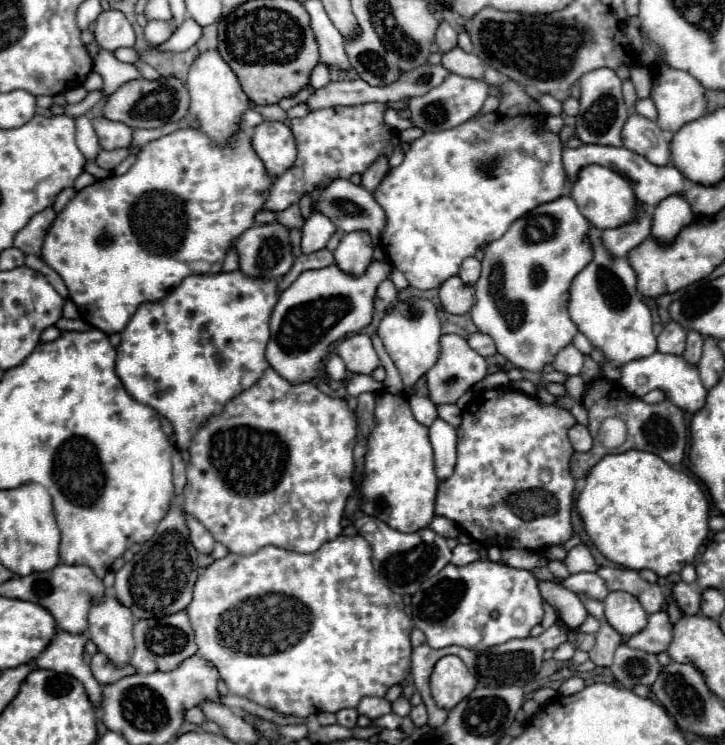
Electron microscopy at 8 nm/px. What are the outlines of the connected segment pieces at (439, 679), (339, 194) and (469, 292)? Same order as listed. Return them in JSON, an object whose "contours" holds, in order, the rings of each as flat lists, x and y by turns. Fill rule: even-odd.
{"contours":[[[444,656,436,662,430,676,432,698,440,708,452,710,464,700,476,686,476,678,470,676,468,668,458,656]],[[344,178,332,180,326,188,320,188,320,194,318,194,314,208,318,212,322,212,324,216,328,216,338,226,338,230,342,230,342,232,366,230,366,232,370,232,374,244,380,244,380,236,382,236,382,230,384,230,386,216,384,216,382,208,378,206,378,202,374,200,374,196,370,192,366,192,366,188,356,186,356,184,352,184,350,180,344,180]],[[452,276,440,286,440,302,450,314,466,314,474,306,474,288,466,286,458,276]]]}

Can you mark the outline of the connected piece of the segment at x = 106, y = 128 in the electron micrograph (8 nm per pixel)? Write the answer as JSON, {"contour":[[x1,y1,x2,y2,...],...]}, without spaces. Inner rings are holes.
{"contour":[[98,116,92,120,100,148,104,150,116,150,116,148,126,148,132,142,132,128,126,124,118,124,112,120,106,120,104,116]]}

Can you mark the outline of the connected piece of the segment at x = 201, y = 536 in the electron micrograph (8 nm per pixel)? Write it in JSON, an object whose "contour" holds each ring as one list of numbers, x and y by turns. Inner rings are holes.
{"contour":[[186,516,186,520,188,520,188,528,190,528,190,540,192,540,192,544,194,544,194,548,198,550,198,552,202,552,202,554,210,554,212,550,214,550,214,538,210,536,210,532,198,522,198,520,194,520,192,516]]}

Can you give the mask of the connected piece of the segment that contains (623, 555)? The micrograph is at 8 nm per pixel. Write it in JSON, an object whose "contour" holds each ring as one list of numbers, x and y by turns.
{"contour":[[642,450,606,454,584,478,584,488,574,500,576,512,592,544,614,564,632,570,654,570,658,576,678,574,682,566,692,564,698,548,708,536,708,500,700,486,684,472,674,470,660,456]]}

